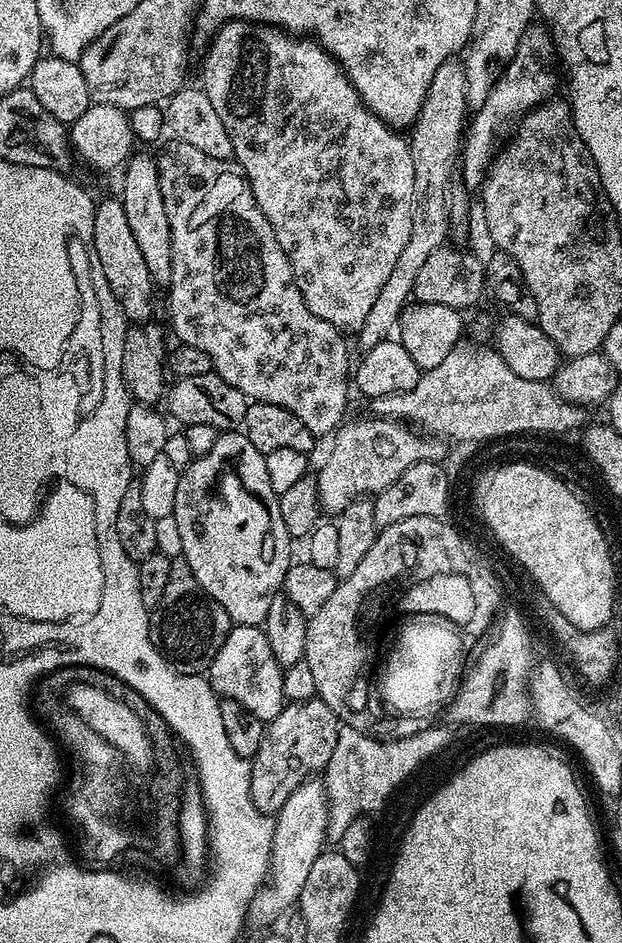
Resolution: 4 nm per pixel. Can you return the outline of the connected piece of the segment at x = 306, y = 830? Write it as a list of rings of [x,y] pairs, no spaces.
[[[309,778],[302,781],[298,790],[286,798],[286,806],[275,813],[274,823],[276,829],[272,835],[272,862],[268,865],[266,882],[261,883],[256,889],[248,906],[247,915],[256,924],[268,924],[271,920],[276,920],[291,904],[295,905],[302,894],[302,886],[306,886],[306,877],[310,875],[310,866],[320,857],[320,853],[325,851],[326,833],[328,831],[328,799],[324,793],[324,782],[320,778]]]

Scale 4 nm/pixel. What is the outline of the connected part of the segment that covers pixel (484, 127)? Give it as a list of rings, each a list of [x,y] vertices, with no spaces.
[[[543,26],[528,27],[518,42],[516,53],[503,65],[504,72],[502,68],[497,75],[486,102],[471,113],[462,136],[462,156],[464,152],[464,180],[472,190],[479,189],[484,183],[484,171],[497,147],[496,135],[499,134],[500,127],[504,123],[511,125],[518,117],[551,97],[548,95],[556,88],[556,72],[552,69],[552,60],[554,64],[552,33]]]

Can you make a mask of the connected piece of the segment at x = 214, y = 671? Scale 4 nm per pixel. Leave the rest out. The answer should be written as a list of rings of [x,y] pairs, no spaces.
[[[233,625],[208,669],[209,684],[219,697],[239,702],[244,709],[265,722],[276,718],[285,706],[283,678],[283,668],[274,658],[270,642],[259,625]]]

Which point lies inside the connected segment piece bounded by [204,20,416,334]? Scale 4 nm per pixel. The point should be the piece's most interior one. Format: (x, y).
(336, 184)

